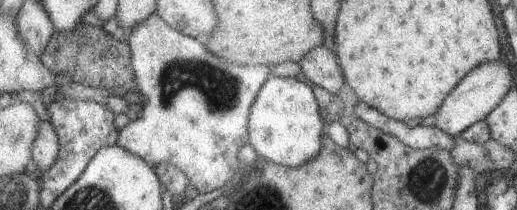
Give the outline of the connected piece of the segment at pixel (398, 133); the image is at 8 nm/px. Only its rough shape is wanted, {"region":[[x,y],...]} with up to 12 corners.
{"region":[[362,101],[354,110],[360,120],[396,137],[408,148],[450,153],[455,139],[435,126],[410,129]]}

